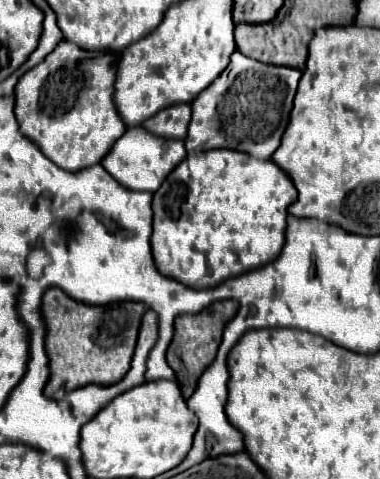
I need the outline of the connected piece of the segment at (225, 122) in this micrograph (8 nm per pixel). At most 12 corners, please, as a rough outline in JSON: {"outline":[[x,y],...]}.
{"outline":[[235,51],[191,101],[187,153],[269,159],[301,71]]}

